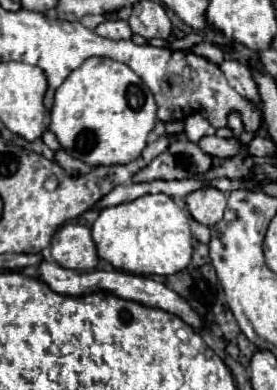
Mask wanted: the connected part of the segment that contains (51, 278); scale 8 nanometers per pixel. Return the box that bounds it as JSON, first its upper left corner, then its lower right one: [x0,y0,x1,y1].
[37,262,201,330]

